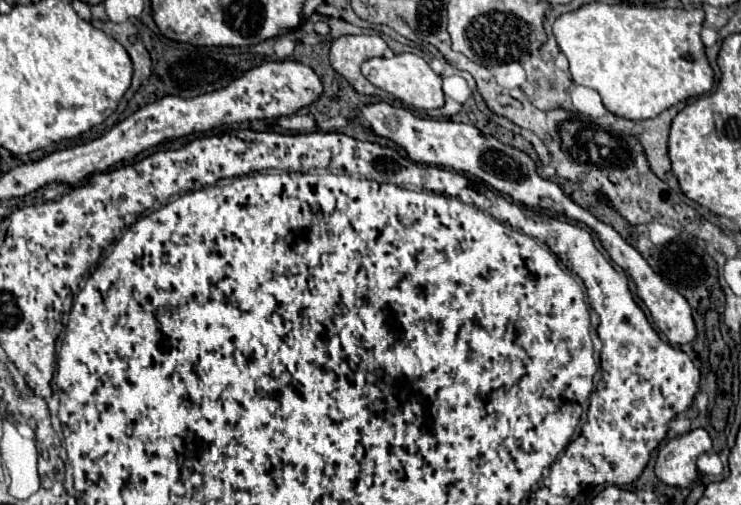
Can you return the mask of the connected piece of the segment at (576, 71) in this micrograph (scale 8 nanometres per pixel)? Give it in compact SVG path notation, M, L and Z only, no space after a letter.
M593 2L593 4L581 6L579 10L573 10L573 12L567 12L563 16L559 16L555 20L555 40L559 44L559 50L567 56L567 60L569 60L569 72L571 72L571 76L573 76L573 80L577 84L597 90L599 96L603 98L603 104L615 116L621 116L621 118L627 118L627 120L647 120L647 118L659 116L663 110L675 106L677 102L701 96L701 94L705 94L705 92L709 92L713 88L715 74L713 74L711 64L707 62L705 46L701 42L703 20L705 20L705 12L701 8L689 8L689 10L685 10L685 8L658 8L652 6L633 6L633 4L603 4L603 2Z

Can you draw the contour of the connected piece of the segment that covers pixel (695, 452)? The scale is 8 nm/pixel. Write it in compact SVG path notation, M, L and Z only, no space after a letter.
M703 428L691 430L683 436L669 440L665 446L659 448L657 454L655 464L657 478L669 486L679 488L691 486L699 476L695 460L699 458L699 454L709 452L711 448L713 448L711 438Z

